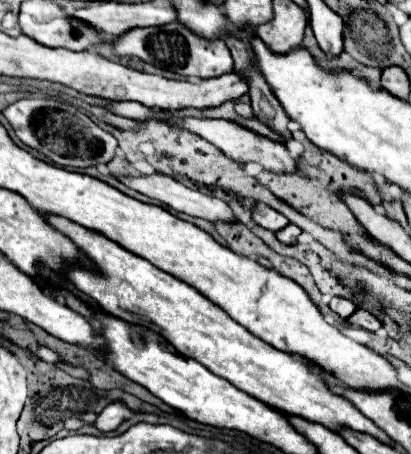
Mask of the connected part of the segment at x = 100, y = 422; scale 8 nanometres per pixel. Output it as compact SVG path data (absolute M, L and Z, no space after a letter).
M111 402L111 404L99 414L99 418L95 420L95 428L97 428L99 432L103 432L103 434L113 432L113 430L119 428L119 424L121 424L127 416L131 416L131 412L129 412L129 408L127 408L125 404L121 404L121 402Z

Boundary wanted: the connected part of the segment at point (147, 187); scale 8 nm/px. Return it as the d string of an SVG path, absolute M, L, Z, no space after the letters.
M155 172L151 176L117 176L117 180L123 182L127 188L143 194L143 196L149 196L153 200L159 200L161 204L173 208L175 212L181 212L181 214L187 214L187 216L195 216L195 218L203 218L203 220L209 220L211 224L217 224L217 222L233 224L233 222L237 222L237 218L233 216L233 212L227 206L227 202L223 202L223 200L219 200L215 196L207 196L207 194L201 194L197 190L191 190L185 184L177 182L175 178L171 178L167 174Z

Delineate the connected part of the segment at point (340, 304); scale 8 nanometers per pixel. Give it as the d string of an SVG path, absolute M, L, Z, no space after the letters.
M333 298L333 300L329 302L329 308L331 308L335 314L339 314L341 318L349 318L349 316L357 310L357 306L355 306L351 300L345 300L345 298Z

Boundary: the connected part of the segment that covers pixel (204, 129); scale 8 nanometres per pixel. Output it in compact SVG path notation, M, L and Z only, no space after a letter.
M173 118L173 120L169 120L169 124L175 124L179 128L185 128L189 132L199 134L201 138L209 140L211 144L215 144L225 156L229 156L233 160L239 160L241 164L257 162L265 170L273 170L273 172L291 172L291 170L295 170L295 160L291 158L289 150L283 144L275 144L275 142L263 138L263 136L255 136L251 130L247 130L243 126L239 128L239 124L235 124L235 122L229 122L229 120L211 120L211 118L205 118L205 120L199 120L199 118L185 118L185 120Z

